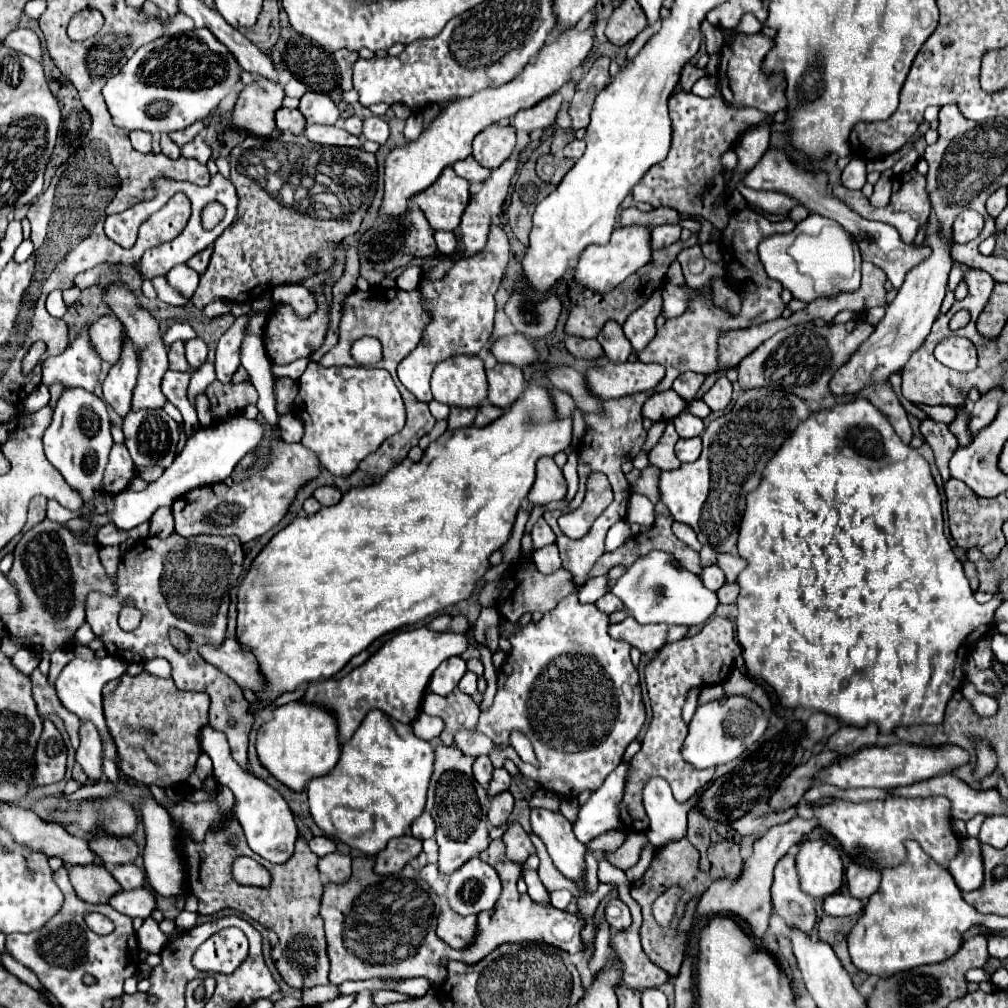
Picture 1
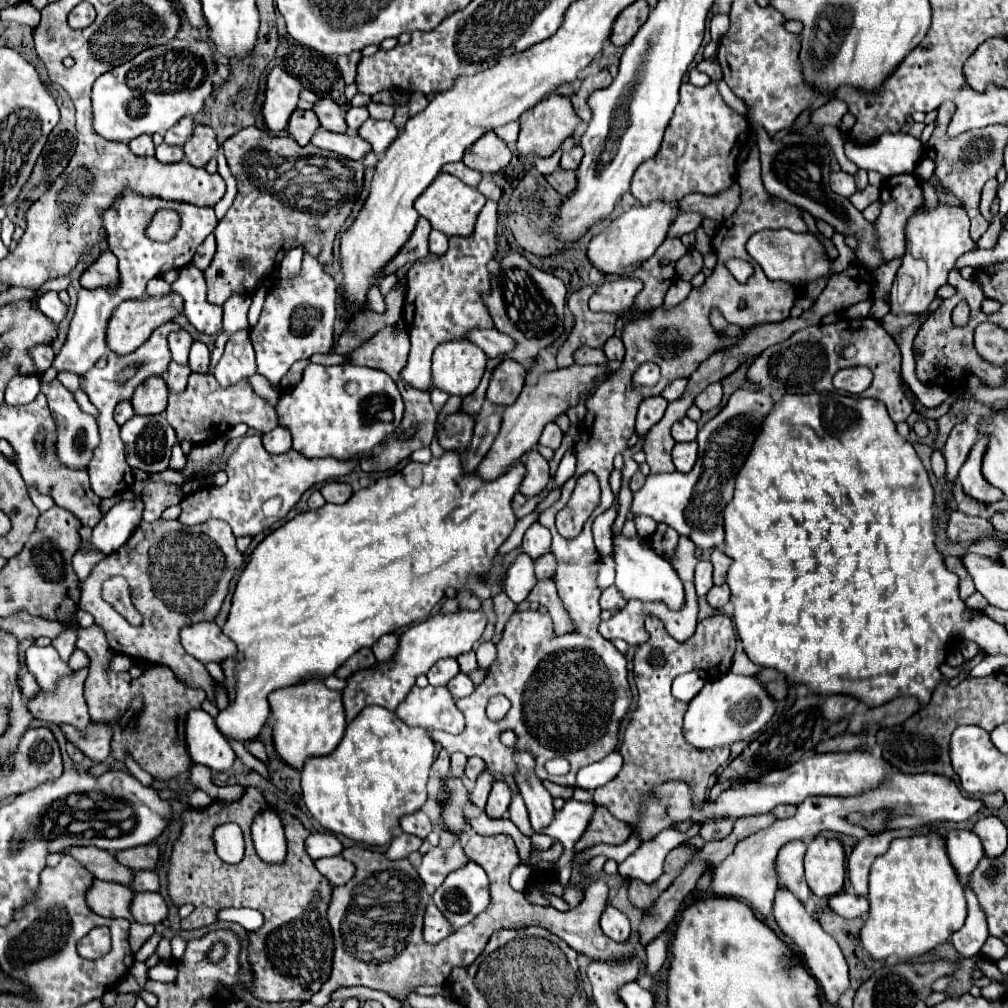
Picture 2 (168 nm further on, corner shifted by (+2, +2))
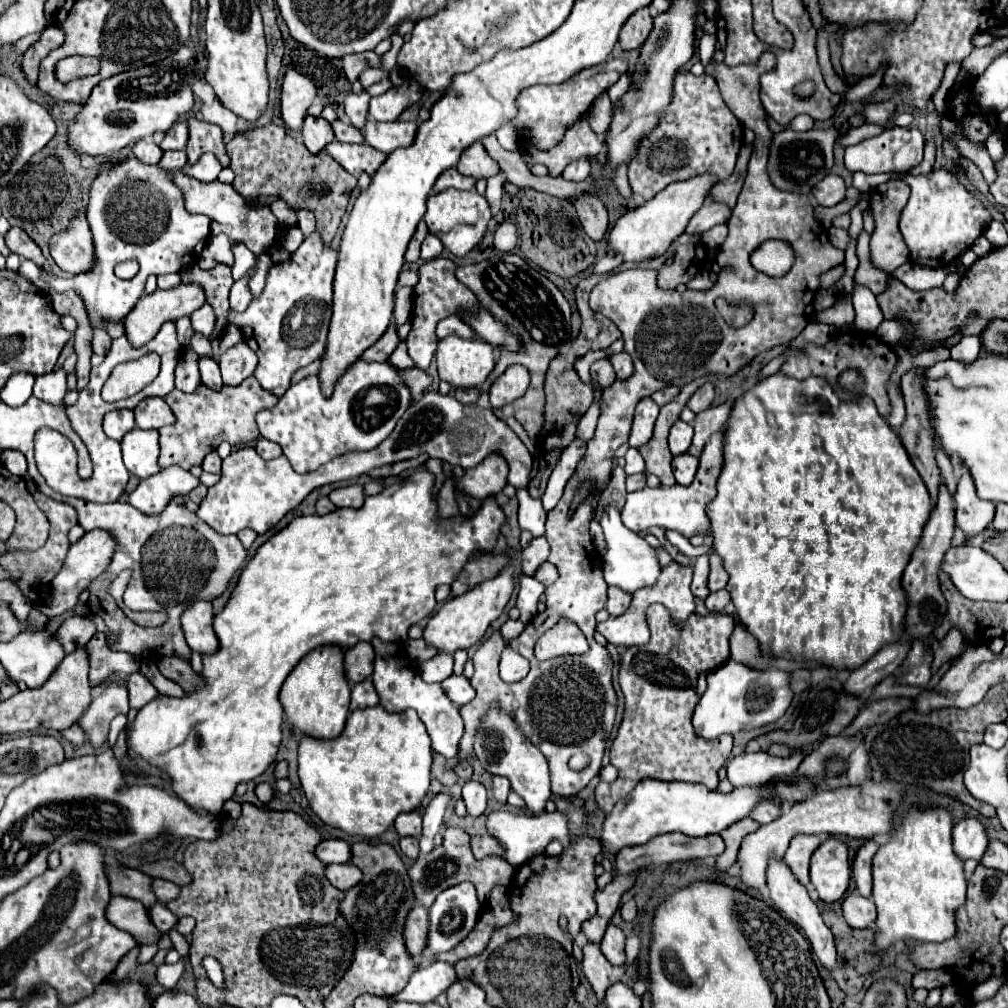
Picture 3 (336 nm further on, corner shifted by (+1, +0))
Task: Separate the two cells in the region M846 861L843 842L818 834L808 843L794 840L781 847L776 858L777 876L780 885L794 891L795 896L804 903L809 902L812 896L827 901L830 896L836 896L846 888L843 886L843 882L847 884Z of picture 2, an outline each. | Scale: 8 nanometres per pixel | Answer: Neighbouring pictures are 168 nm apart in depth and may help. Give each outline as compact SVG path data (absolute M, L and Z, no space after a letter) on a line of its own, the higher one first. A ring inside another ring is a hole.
M819 834L808 841L804 856L804 871L813 898L818 900L816 896L819 896L819 898L823 898L823 901L827 901L830 896L836 896L845 890L846 886L843 886L843 882L847 884L848 873L846 861L843 842L835 839L829 840Z
M794 840L779 850L776 858L776 870L780 885L794 891L795 896L804 903L812 898L804 871L804 856L807 843Z

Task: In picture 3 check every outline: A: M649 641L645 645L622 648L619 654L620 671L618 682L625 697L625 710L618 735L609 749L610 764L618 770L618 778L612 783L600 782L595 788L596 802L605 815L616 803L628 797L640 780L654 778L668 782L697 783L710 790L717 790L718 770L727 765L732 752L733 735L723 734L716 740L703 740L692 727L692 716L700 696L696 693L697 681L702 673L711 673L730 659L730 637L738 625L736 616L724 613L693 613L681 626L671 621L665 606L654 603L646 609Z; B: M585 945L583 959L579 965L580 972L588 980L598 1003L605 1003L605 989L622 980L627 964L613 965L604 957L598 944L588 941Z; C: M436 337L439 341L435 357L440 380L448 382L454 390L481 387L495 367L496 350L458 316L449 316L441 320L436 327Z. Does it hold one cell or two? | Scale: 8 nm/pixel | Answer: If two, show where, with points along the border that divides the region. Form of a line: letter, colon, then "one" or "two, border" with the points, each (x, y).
A: one
B: one
C: two, border (439, 339), (455, 334), (466, 339), (481, 340)

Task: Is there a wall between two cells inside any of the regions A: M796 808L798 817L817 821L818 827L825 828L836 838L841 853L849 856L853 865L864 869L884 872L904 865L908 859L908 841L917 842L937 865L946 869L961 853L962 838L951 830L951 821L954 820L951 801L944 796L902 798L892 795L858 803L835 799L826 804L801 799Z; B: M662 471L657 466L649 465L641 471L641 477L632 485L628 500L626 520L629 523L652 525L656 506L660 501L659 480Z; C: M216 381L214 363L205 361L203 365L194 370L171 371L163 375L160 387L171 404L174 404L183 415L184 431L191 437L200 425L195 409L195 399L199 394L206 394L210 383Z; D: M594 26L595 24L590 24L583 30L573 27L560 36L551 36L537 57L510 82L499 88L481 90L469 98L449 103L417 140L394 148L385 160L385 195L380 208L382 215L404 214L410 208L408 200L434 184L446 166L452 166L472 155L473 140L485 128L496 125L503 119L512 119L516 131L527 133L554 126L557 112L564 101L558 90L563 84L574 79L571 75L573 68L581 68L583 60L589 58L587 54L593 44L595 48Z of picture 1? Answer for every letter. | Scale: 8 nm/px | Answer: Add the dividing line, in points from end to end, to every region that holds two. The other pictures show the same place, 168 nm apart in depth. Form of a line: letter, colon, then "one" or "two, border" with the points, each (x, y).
A: one
B: two, border (632, 492), (642, 493), (655, 506)
C: two, border (193, 370), (187, 385), (186, 396), (194, 407)
D: two, border (557, 91), (555, 90), (546, 95), (529, 107), (524, 107), (512, 118)

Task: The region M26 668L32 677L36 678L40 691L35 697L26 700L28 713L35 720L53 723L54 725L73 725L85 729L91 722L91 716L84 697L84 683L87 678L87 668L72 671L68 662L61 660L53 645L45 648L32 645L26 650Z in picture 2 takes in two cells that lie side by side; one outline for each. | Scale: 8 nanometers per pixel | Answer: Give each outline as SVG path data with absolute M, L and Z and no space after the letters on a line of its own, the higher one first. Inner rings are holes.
M32 645L26 650L26 668L36 678L40 691L52 691L56 681L72 673L68 662L61 660L53 645L45 648Z
M87 668L63 676L56 681L52 691L39 691L35 697L26 700L28 713L35 720L85 729L91 722L84 697L86 678Z

